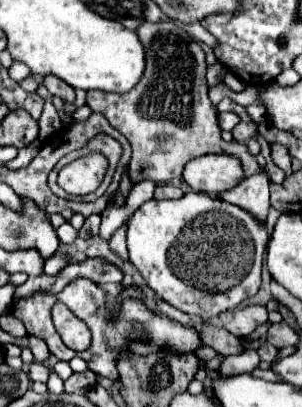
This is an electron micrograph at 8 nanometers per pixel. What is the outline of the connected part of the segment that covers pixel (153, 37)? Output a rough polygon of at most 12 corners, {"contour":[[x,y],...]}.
{"contour":[[173,21],[135,31],[147,57],[123,95],[87,93],[133,147],[131,183],[181,177],[221,139],[201,45]]}

